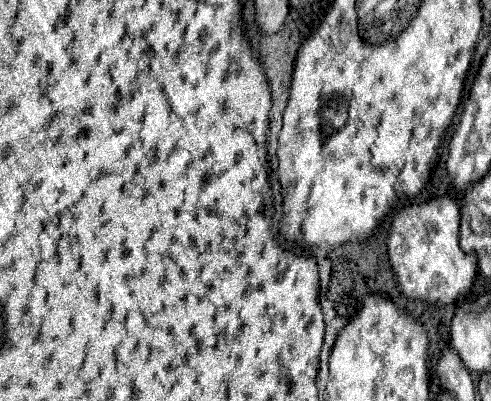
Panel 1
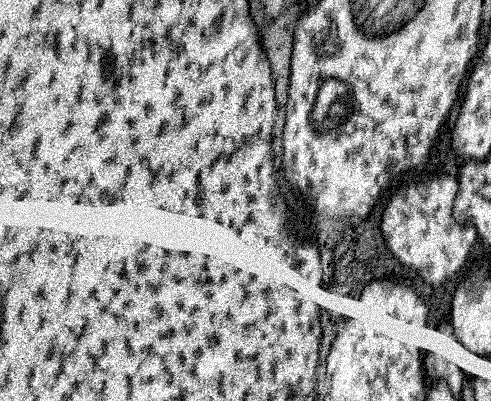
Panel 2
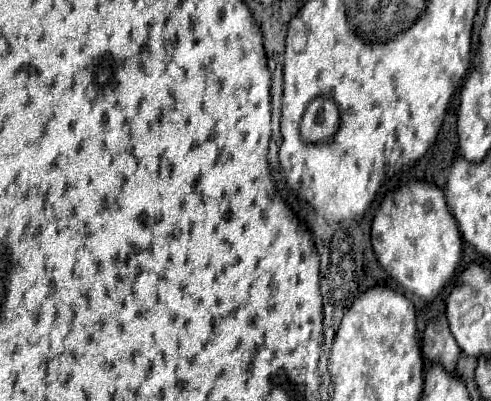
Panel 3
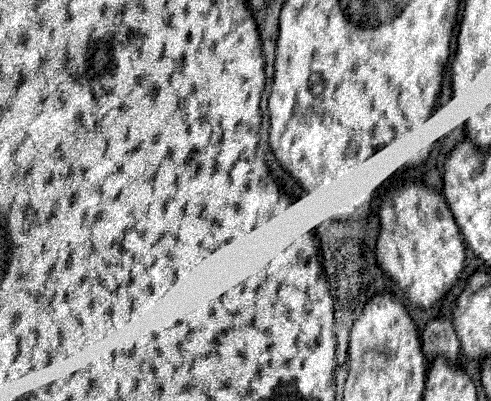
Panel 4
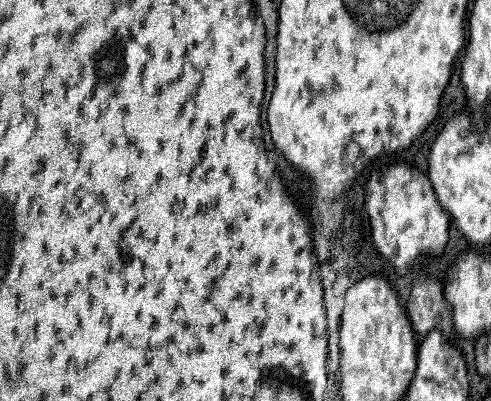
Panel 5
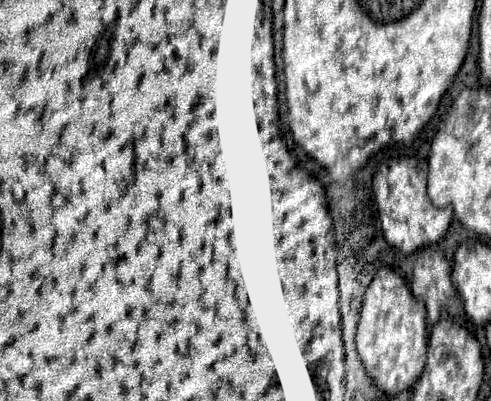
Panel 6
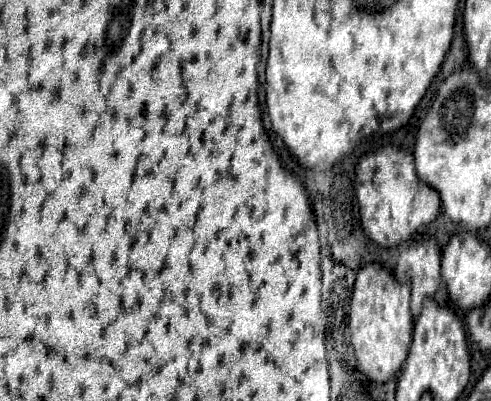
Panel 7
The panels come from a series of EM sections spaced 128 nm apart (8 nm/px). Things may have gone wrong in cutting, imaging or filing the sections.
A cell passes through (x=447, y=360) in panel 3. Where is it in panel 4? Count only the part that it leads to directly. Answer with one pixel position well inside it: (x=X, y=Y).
(x=439, y=339)

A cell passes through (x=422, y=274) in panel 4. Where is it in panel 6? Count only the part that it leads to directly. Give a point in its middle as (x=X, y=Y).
(x=409, y=220)

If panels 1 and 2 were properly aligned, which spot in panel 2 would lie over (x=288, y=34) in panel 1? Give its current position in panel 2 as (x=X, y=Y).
(x=290, y=29)

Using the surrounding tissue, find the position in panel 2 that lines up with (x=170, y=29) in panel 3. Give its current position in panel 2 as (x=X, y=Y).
(x=172, y=23)

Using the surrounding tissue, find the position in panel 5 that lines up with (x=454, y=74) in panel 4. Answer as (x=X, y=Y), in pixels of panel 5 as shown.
(x=462, y=87)

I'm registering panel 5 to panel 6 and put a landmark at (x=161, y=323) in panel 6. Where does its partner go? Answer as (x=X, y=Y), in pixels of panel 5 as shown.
(x=172, y=322)

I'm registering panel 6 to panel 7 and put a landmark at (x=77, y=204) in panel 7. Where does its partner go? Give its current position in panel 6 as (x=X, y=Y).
(x=63, y=205)

